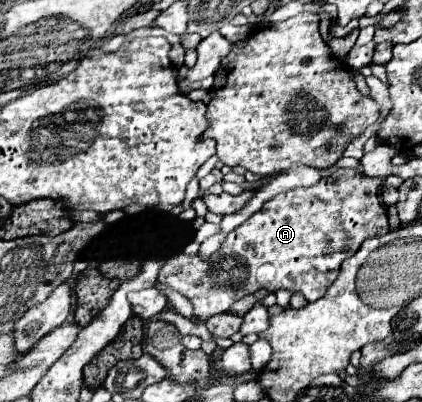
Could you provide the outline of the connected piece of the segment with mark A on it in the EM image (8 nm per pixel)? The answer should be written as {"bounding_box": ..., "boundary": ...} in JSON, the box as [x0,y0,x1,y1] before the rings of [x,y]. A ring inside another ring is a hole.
{"bounding_box":[158,170,390,322],"boundary":[[[336,170],[330,178],[322,178],[314,186],[282,192],[264,202],[262,210],[234,228],[222,242],[220,250],[210,256],[210,260],[194,258],[192,254],[184,252],[170,256],[160,268],[158,282],[172,286],[176,292],[188,298],[194,306],[192,316],[198,322],[206,322],[208,318],[226,312],[236,300],[254,294],[260,288],[266,288],[270,292],[288,288],[292,292],[300,292],[308,302],[314,302],[322,298],[330,284],[336,280],[342,260],[350,258],[366,238],[384,236],[390,230],[386,208],[382,202],[378,202],[378,190],[384,182],[386,178],[368,178],[356,170]]]}

